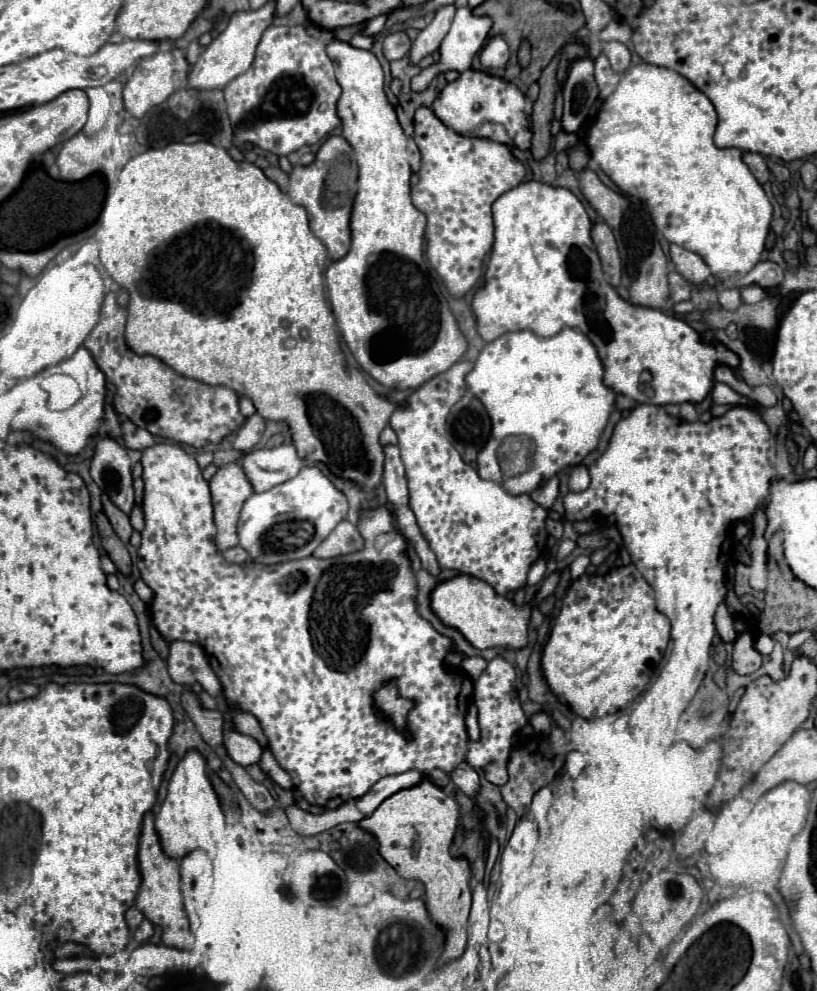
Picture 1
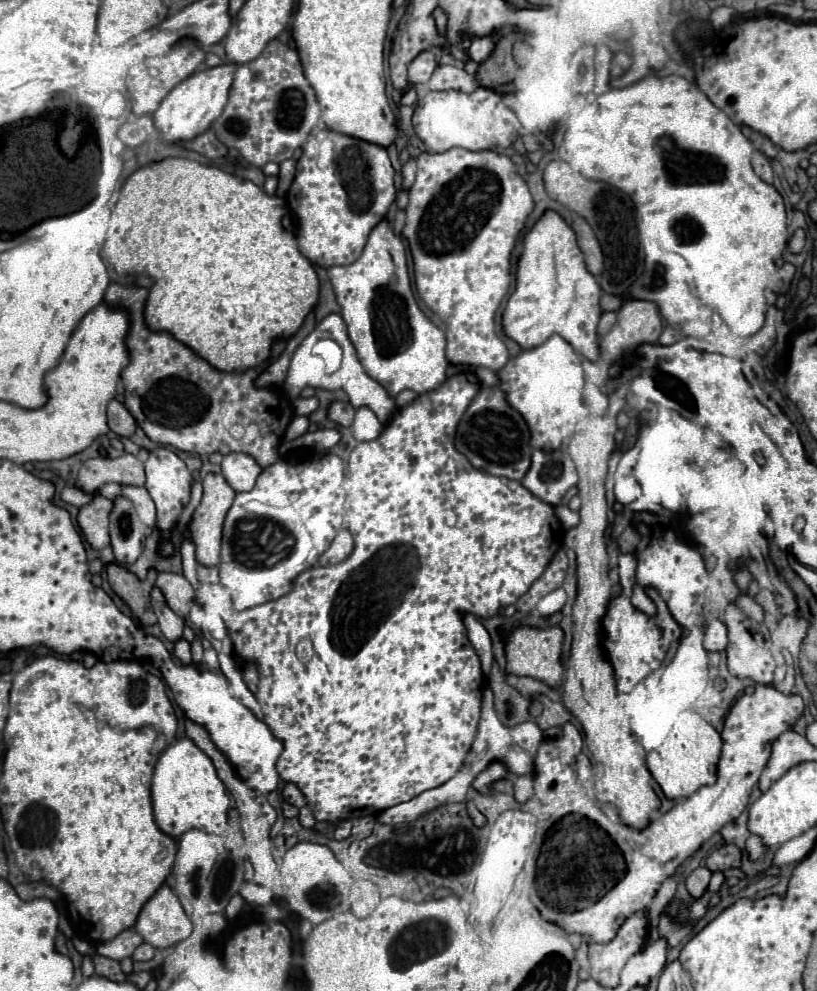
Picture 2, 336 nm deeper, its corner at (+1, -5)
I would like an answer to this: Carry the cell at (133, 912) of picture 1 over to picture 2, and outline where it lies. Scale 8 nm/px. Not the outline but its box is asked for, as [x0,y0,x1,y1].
[97,929,143,961]

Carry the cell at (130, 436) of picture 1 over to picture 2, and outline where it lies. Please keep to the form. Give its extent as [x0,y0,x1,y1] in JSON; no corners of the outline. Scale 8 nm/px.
[107,399,137,437]

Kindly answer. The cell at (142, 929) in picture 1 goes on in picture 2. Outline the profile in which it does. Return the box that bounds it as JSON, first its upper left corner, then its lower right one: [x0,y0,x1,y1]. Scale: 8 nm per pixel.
[131,943,155,961]

